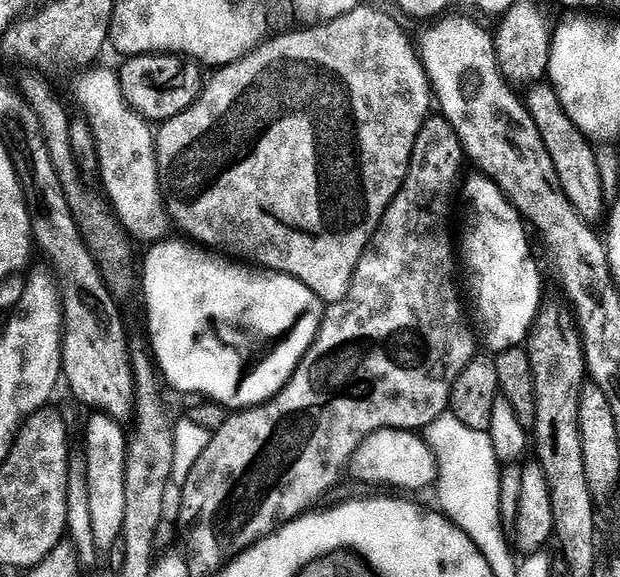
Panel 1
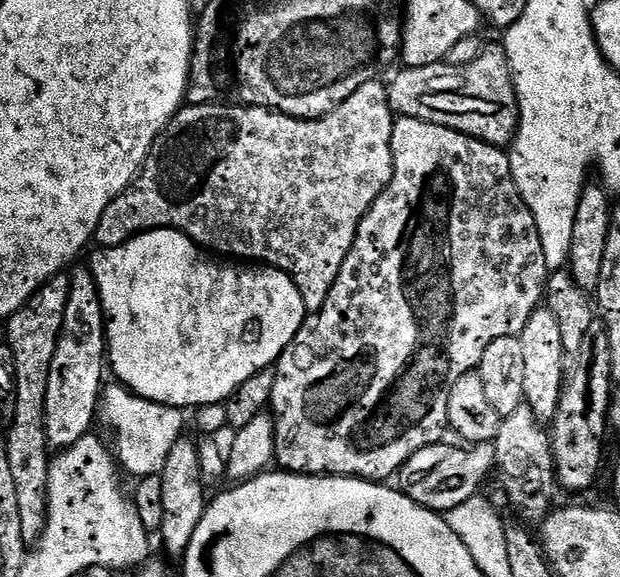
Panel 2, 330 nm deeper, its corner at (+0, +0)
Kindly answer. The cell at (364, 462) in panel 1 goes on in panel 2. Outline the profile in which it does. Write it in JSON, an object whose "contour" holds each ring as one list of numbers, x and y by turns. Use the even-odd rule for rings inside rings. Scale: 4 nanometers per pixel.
{"contour":[[448,443,431,444,418,450,418,454,411,456,398,473,399,491,424,508,431,508,432,511,441,514,454,510,467,499,477,495,474,484,483,485,488,468,490,470,496,468,496,456,492,444,478,444,469,450,464,446,455,448]]}

